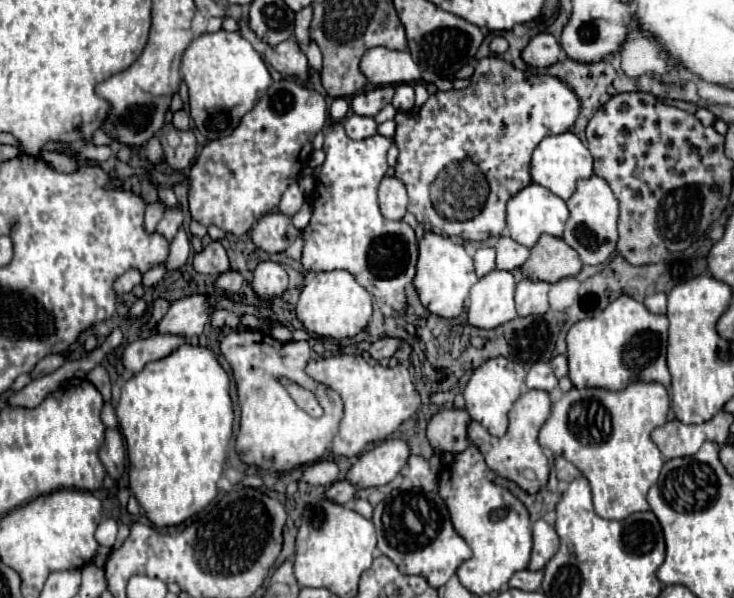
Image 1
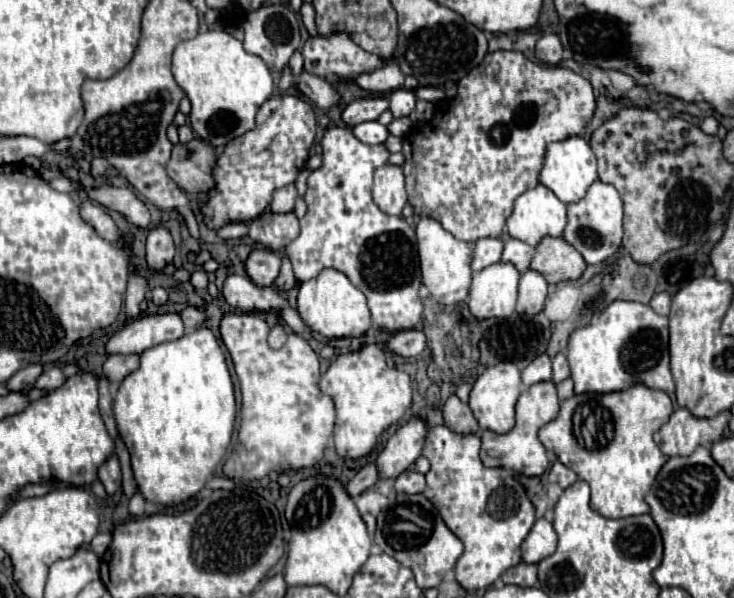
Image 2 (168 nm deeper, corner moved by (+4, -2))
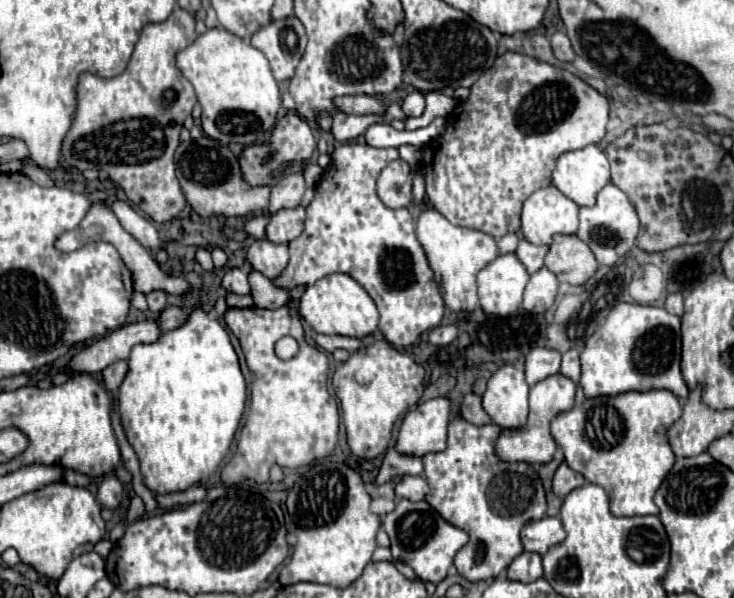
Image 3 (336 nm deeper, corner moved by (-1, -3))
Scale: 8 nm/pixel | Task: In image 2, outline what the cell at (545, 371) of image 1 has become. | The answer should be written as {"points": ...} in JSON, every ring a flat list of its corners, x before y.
{"points":[[540,354,522,370,522,382,526,386,532,386,536,382,546,382,552,380,552,360,548,354]]}

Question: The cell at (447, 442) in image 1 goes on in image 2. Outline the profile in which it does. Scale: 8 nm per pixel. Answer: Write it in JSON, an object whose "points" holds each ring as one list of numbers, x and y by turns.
{"points":[[448,398,442,412,444,412,444,424,450,430,462,432,462,434,480,432,480,426,478,426,472,410,468,408,468,404,462,404,458,398]]}

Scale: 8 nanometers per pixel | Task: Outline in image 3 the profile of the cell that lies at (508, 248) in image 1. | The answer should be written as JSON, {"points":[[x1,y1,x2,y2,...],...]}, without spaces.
{"points":[[521,239,515,255,519,257,519,261,525,265,525,269,529,273,535,273,535,271,539,271,543,267,543,259,547,255,547,249,549,247,539,247,539,245,533,245,533,243]]}

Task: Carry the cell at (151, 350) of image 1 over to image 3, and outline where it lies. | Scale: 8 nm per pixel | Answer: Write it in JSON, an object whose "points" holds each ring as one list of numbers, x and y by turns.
{"points":[[115,361,115,363,111,363,107,369,103,369,103,373,101,373,101,375,103,375,103,383,105,383,105,387,107,387,113,395,119,391,119,387,121,387,125,375,127,375,127,369,129,369,127,361]]}

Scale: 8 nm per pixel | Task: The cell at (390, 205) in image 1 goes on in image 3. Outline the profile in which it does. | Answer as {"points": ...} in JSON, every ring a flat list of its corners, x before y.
{"points":[[391,161,377,179,377,195,389,209,401,209,411,203,411,169,405,161]]}

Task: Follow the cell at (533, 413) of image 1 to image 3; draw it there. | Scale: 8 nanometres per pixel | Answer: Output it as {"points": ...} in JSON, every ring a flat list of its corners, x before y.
{"points":[[557,373,557,375,551,375,543,381,539,381,537,385,533,385,529,389,531,413,529,413,527,423,515,431,503,431,495,443,495,455,501,461,523,461,523,463,531,463,531,465,549,463,557,449,555,441,549,433,549,425,559,413,569,411,573,407,573,403,575,403,575,383,571,379]]}

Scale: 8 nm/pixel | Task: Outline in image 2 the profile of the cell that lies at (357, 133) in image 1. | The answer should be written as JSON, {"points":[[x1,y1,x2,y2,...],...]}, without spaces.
{"points":[[362,122,362,124,354,126,352,132,364,144,384,144,386,138,390,136,388,128,382,126,380,122]]}

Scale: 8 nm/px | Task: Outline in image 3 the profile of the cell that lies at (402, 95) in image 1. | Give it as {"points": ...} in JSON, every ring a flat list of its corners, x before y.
{"points":[[413,91,413,93,409,93,405,97,401,107,403,107,403,113,407,117,419,117,423,113,423,109,425,109,425,95,421,91]]}

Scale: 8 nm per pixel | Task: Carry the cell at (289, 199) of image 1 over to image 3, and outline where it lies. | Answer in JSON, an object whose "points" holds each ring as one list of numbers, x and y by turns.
{"points":[[293,173,283,177,275,187,271,187,269,213,277,213,279,209,293,209,301,203,305,193,305,181,301,173]]}

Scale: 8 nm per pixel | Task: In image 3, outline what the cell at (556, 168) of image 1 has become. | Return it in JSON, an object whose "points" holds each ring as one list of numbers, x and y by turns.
{"points":[[597,145,567,151,557,159,553,185,579,207,591,207,595,195,609,183,609,161]]}

